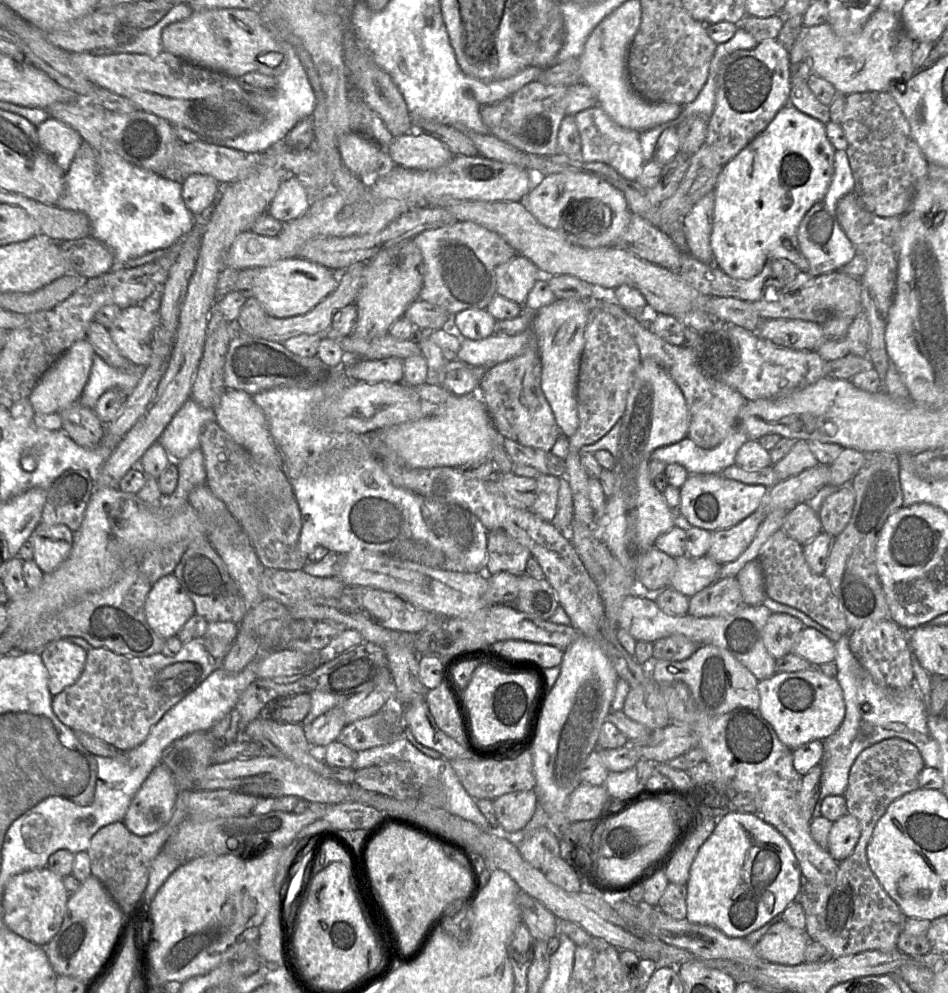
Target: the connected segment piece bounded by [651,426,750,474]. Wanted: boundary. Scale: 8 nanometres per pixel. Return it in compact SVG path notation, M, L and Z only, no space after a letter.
M736 426L731 433L715 448L703 449L689 437L655 449L651 459L666 464L678 463L690 474L718 474L723 469L735 465L735 457L749 436Z

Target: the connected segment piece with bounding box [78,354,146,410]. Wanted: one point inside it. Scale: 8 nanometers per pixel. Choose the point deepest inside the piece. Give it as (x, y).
(102, 377)

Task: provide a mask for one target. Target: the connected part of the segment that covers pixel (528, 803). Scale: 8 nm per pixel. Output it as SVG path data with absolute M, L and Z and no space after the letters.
M533 790L504 794L493 800L494 813L498 825L516 843L520 832L535 814L537 795Z

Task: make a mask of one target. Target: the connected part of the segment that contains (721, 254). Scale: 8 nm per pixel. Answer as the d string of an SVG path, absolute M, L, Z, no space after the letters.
M789 103L783 106L767 127L753 138L720 171L714 189L714 216L710 238L714 265L727 275L750 279L764 266L794 264L803 258L797 240L797 230L805 213L820 201L830 184L834 171L835 149L829 142L825 124Z

